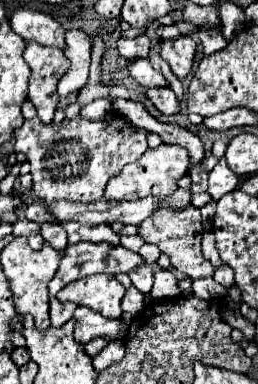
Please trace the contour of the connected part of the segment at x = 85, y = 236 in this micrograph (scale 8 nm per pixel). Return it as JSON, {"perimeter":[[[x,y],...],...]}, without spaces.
{"perimeter":[[[64,223],[68,233],[68,243],[78,241],[110,241],[118,245],[118,235],[112,231],[110,225],[78,225],[78,223]]]}

